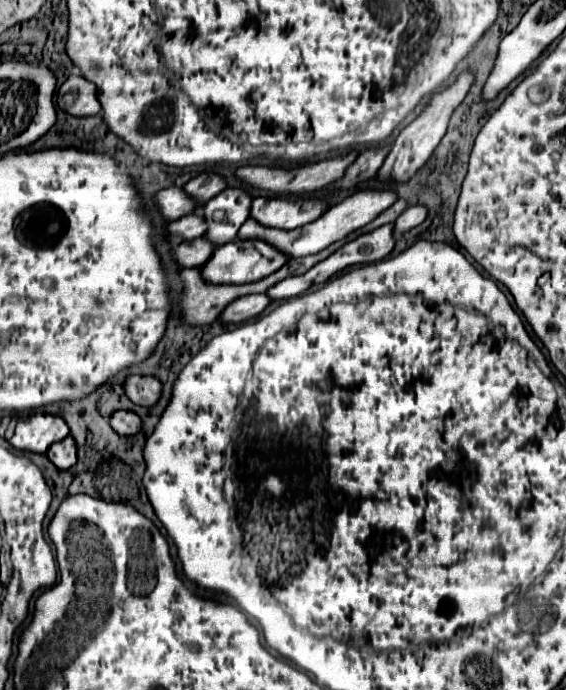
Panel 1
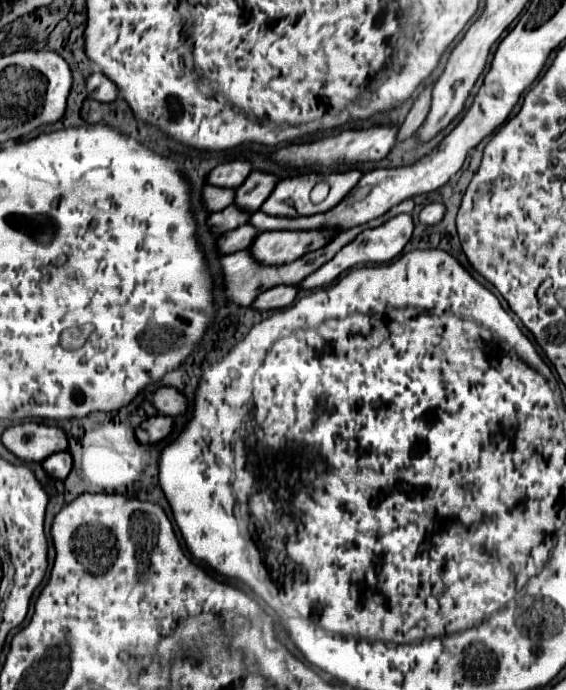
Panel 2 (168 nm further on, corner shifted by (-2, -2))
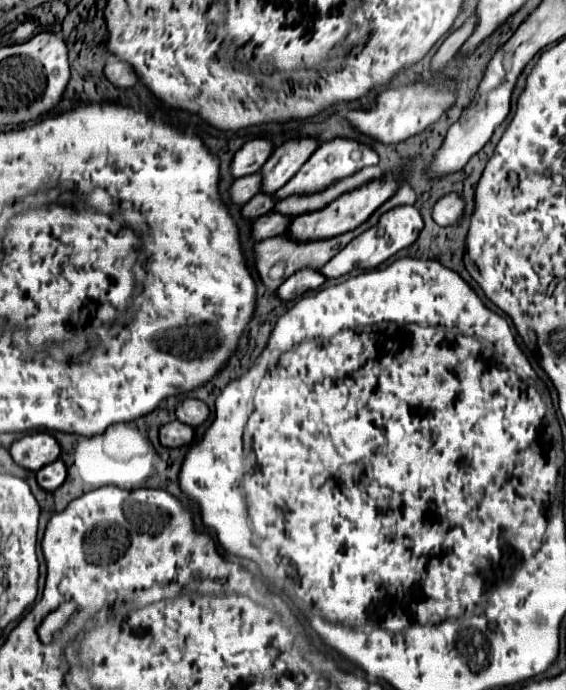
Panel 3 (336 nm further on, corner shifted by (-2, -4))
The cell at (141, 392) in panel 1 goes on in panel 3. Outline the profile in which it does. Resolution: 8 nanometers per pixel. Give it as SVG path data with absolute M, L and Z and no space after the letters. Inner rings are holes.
M185 399L177 407L177 419L185 425L199 427L201 423L207 421L207 417L209 417L209 407L199 399Z

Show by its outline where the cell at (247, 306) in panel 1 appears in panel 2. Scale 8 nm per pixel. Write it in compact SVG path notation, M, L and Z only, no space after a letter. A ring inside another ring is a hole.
M277 285L269 291L263 291L255 301L253 301L253 309L259 311L271 311L271 309L283 309L287 305L293 303L295 295L299 293L299 289L295 289L295 285Z

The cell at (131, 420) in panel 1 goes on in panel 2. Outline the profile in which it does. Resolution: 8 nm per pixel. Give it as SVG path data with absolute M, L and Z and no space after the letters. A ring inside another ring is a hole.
M155 415L153 419L149 417L141 421L141 425L135 429L135 437L139 439L139 443L157 443L171 433L171 427L173 427L173 417Z

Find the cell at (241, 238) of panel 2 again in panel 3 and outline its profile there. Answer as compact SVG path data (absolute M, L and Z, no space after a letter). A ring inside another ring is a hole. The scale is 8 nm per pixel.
M269 211L265 215L261 215L255 223L253 223L253 237L257 241L263 241L267 237L275 237L275 235L281 235L287 231L287 225L291 223L293 217L287 217L283 213L275 213L275 211Z

